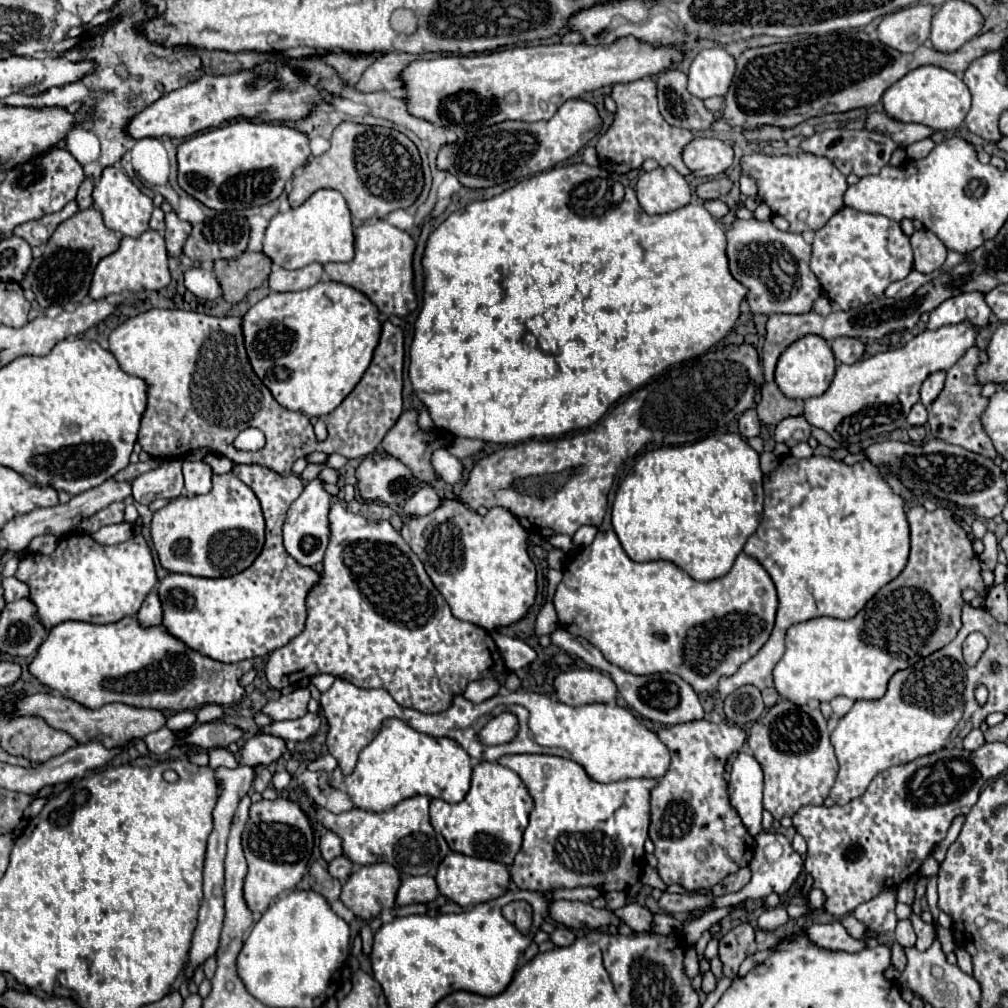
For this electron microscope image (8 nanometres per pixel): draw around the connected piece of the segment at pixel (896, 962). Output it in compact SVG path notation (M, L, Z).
M897 942L895 944L891 944L891 952L893 952L893 966L897 968L897 970L903 970L905 966L907 966L907 956L905 956L905 950L903 950L903 946L899 946Z

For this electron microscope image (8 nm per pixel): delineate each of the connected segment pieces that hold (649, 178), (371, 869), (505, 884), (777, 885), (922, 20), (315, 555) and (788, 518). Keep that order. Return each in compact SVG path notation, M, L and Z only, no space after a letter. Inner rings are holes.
M671 166L643 172L635 186L637 200L647 214L673 212L691 202L691 186Z
M387 862L361 866L343 884L341 902L359 918L371 920L371 916L379 916L385 908L395 908L399 886L401 874L395 866Z
M453 852L439 864L435 880L437 880L439 892L443 896L451 898L453 902L457 902L463 908L471 908L471 906L477 906L481 902L489 902L489 900L503 896L509 890L511 874L509 874L509 868L505 864Z
M761 832L757 838L757 848L755 848L755 856L753 860L749 862L749 868L753 872L751 876L751 882L739 890L739 892L733 892L733 894L725 894L725 896L717 896L713 898L711 902L711 908L725 908L725 906L735 906L737 902L741 900L759 900L759 898L765 898L773 892L777 894L785 894L791 884L797 880L797 876L801 874L803 870L803 858L791 848L791 842L783 836L783 834L769 834L769 832ZM777 852L777 854L773 854Z
M917 4L887 14L877 28L879 40L899 52L911 52L929 38L933 14L935 6L931 4Z
M321 478L311 480L303 494L289 506L287 510L287 520L283 526L283 538L285 538L285 550L305 566L315 566L323 560L325 548L329 544L331 536L331 524L329 524L329 510L331 510L331 494L325 490L325 482Z
M787 454L781 458L779 466L765 476L763 488L763 518L757 532L747 540L743 552L759 560L777 586L777 622L771 638L753 658L747 660L733 676L719 680L721 698L727 698L733 690L747 684L759 690L773 686L773 668L785 654L785 632L789 626L819 616L841 620L853 618L885 584L903 572L911 552L911 530L905 514L905 500L891 490L885 476L869 460L847 466L845 462L833 458L811 456L797 460L795 456Z

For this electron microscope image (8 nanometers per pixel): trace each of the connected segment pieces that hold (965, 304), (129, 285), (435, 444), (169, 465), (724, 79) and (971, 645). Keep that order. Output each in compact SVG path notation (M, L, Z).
M965 292L965 294L959 294L959 296L955 296L955 298L945 300L939 308L935 308L935 310L929 314L927 328L929 328L929 330L937 330L937 328L941 328L941 326L967 322L969 318L967 318L965 312L967 312L969 306L973 306L973 308L977 310L977 316L975 316L975 320L971 320L971 324L977 326L977 328L987 328L993 310L987 306L983 292Z
M147 230L145 234L141 234L137 238L123 238L119 250L105 256L97 264L89 296L93 300L99 300L99 298L105 298L111 294L119 294L123 290L129 290L129 292L159 290L159 288L167 286L169 282L171 282L171 274L169 274L169 266L167 266L165 240L159 232Z
M415 408L405 410L399 416L399 420L395 422L395 426L383 438L383 448L385 448L387 454L391 454L391 456L399 458L403 464L407 464L421 482L427 482L429 484L429 482L433 482L433 480L439 478L437 472L435 472L435 468L433 468L433 464L431 464L431 454L435 450L439 450L439 448L449 448L451 442L453 442L453 434L449 434L445 430L439 430L439 428L423 430L423 428L419 428L417 418L419 418L419 412Z
M179 458L165 460L157 470L141 474L133 484L133 498L139 504L151 504L157 498L177 498L185 494L183 462Z
M721 48L701 50L689 68L687 90L705 100L711 96L723 96L735 74L735 60Z
M975 636L975 640L973 638L967 638L965 640L965 662L969 666L975 666L979 662L979 658L983 656L985 650L987 650L987 642L983 640L983 636Z

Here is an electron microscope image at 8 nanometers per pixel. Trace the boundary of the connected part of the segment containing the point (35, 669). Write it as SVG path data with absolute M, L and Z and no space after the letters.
M127 616L119 622L97 626L89 622L61 622L49 630L43 646L37 650L35 660L29 664L29 672L45 686L57 690L65 698L71 698L85 708L101 708L109 702L121 702L137 708L155 708L169 712L197 710L205 704L235 704L243 698L245 688L239 684L253 664L241 660L237 664L217 662L201 652L189 648L179 638L171 636L163 624L159 626L141 626L137 616Z

